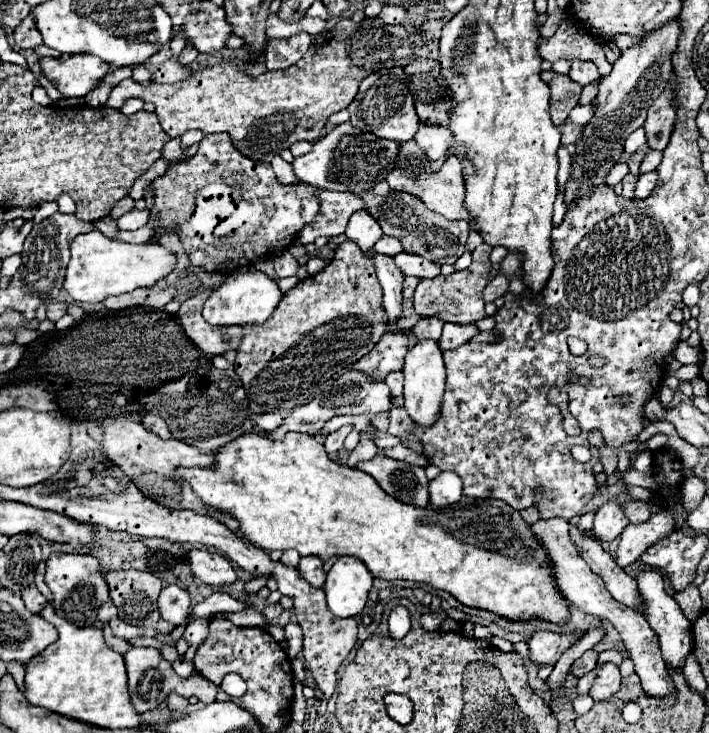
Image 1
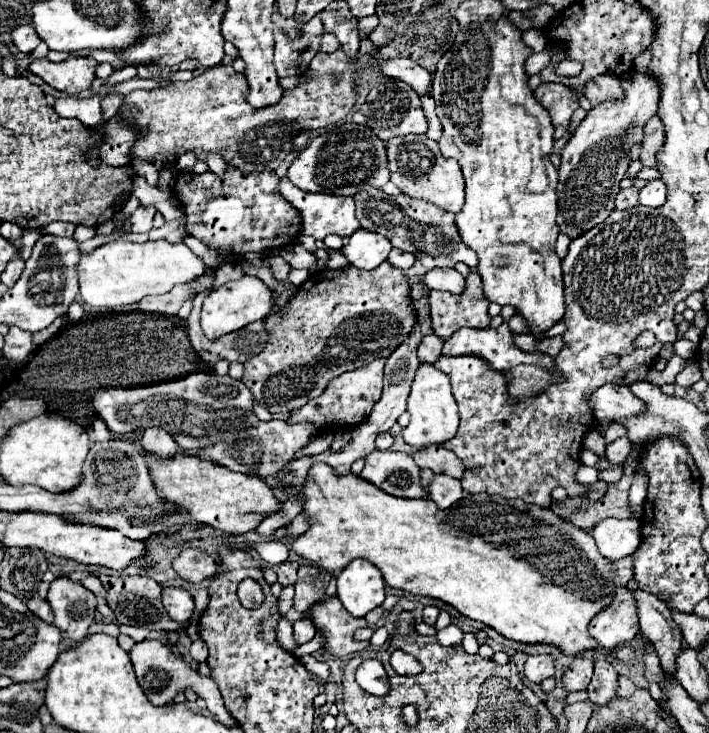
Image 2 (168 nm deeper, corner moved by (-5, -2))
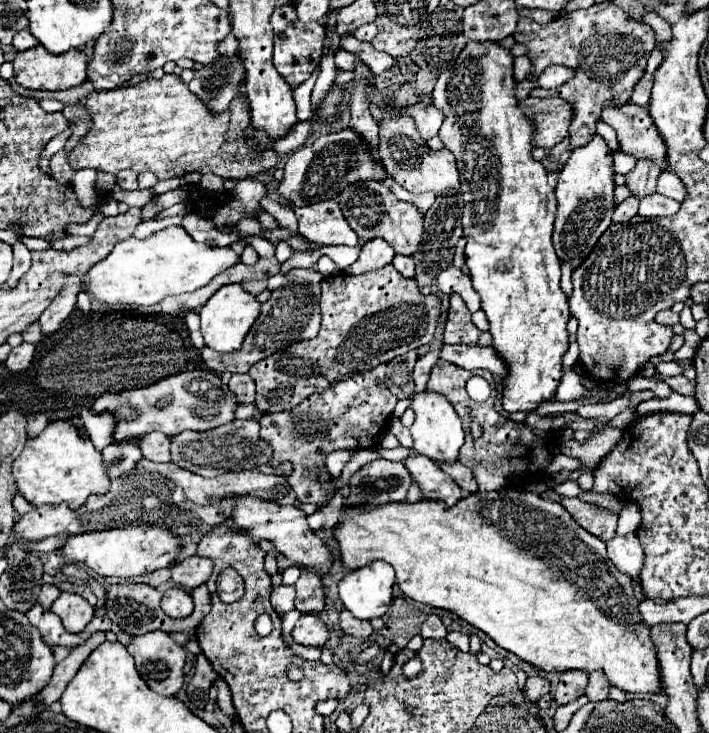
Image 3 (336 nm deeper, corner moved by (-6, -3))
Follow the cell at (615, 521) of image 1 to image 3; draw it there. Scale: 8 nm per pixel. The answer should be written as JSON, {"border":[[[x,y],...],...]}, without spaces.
{"border":[[[628,534],[626,538],[614,536],[608,542],[608,558],[622,574],[630,578],[638,578],[644,566],[644,550],[636,534]]]}

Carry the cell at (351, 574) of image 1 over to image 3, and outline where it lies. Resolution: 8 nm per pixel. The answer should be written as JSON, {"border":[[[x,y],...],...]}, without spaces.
{"border":[[[374,562],[342,578],[338,584],[340,600],[344,608],[360,620],[380,618],[388,612],[392,602],[394,582],[394,568],[386,562]]]}

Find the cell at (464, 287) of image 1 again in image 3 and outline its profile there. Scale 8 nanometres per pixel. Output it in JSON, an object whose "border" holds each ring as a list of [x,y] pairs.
{"border":[[[458,294],[450,296],[450,310],[444,330],[444,342],[446,344],[468,344],[474,346],[478,342],[480,330],[472,322],[472,312],[466,310],[466,304]]]}

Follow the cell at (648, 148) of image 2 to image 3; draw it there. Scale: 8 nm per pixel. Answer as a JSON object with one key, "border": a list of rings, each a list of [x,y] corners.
{"border":[[[636,162],[634,170],[626,174],[626,186],[636,198],[644,198],[656,192],[656,180],[660,176],[660,170],[654,166],[654,162]]]}

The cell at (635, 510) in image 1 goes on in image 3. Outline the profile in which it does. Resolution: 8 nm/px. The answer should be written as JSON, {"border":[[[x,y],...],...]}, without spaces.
{"border":[[[562,498],[560,504],[570,512],[570,516],[590,534],[594,534],[596,538],[608,542],[614,538],[616,532],[616,520],[618,514],[604,510],[600,506],[594,504],[586,504],[578,498]]]}

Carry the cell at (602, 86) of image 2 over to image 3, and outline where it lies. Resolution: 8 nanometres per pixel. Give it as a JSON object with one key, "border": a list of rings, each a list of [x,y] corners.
{"border":[[[630,102],[626,106],[608,106],[604,112],[602,112],[602,118],[604,122],[608,122],[616,134],[618,134],[618,140],[620,140],[620,150],[634,156],[636,160],[652,160],[656,166],[660,166],[660,170],[668,170],[668,158],[666,158],[666,144],[658,132],[658,128],[654,126],[650,114],[646,108],[642,106],[632,106]]]}

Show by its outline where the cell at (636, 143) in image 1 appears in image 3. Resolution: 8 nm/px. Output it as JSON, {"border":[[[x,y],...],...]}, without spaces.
{"border":[[[618,152],[614,156],[614,174],[628,174],[634,168],[634,164],[636,164],[634,158],[630,158],[628,154]]]}

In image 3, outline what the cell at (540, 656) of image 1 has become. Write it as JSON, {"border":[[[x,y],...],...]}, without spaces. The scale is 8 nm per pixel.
{"border":[[[532,676],[526,680],[526,686],[524,686],[524,700],[526,702],[538,702],[544,694],[550,692],[550,684],[544,680],[544,678],[538,678],[538,676]]]}

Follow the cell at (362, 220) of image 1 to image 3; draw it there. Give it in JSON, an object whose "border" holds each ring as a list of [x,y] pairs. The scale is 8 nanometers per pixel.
{"border":[[[374,238],[374,242],[366,242],[358,260],[346,268],[346,274],[364,274],[370,270],[378,270],[382,266],[392,264],[394,250],[382,242],[382,238]]]}

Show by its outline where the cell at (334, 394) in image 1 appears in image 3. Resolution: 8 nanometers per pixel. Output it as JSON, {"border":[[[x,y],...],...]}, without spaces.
{"border":[[[234,420],[206,432],[184,430],[170,438],[172,462],[198,476],[218,476],[226,472],[252,470],[254,466],[268,464],[270,460],[270,448],[266,446],[266,442],[262,442],[262,438],[258,438],[258,430],[260,426],[256,420]]]}

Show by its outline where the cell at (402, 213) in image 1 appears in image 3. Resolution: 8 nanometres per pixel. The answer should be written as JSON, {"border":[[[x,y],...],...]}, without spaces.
{"border":[[[378,180],[354,182],[338,194],[336,202],[346,222],[350,224],[350,228],[358,234],[362,242],[372,240],[372,238],[382,238],[394,248],[396,254],[404,254],[404,256],[412,256],[420,250],[424,220],[418,208],[414,204],[400,202],[384,182],[378,182]]]}

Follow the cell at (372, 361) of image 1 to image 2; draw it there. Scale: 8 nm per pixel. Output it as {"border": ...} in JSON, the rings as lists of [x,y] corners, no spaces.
{"border":[[[375,359],[375,361],[371,361],[369,365],[365,365],[361,369],[353,369],[349,373],[341,373],[341,377],[333,379],[319,397],[311,399],[301,409],[291,411],[289,423],[311,421],[311,423],[315,423],[315,425],[319,425],[323,429],[333,429],[333,427],[327,427],[327,423],[335,425],[335,427],[343,427],[343,429],[363,423],[369,417],[373,405],[381,397],[381,389],[383,389],[383,365],[385,365],[385,359]]]}

